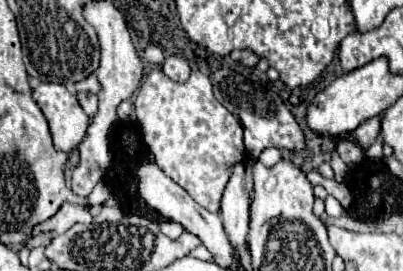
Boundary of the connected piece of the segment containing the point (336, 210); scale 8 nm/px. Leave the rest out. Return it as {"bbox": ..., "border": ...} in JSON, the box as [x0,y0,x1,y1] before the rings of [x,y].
{"bbox":[325,195,344,217],"border":[[[328,195],[325,199],[325,213],[330,217],[339,217],[344,213],[344,208],[340,205],[337,199]]]}

